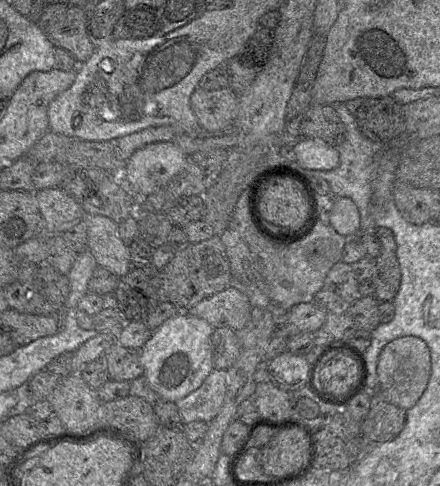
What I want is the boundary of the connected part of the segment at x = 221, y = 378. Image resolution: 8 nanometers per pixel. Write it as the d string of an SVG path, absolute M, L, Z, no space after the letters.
M214 368L199 388L175 402L183 423L210 423L223 406L227 388L228 371Z

